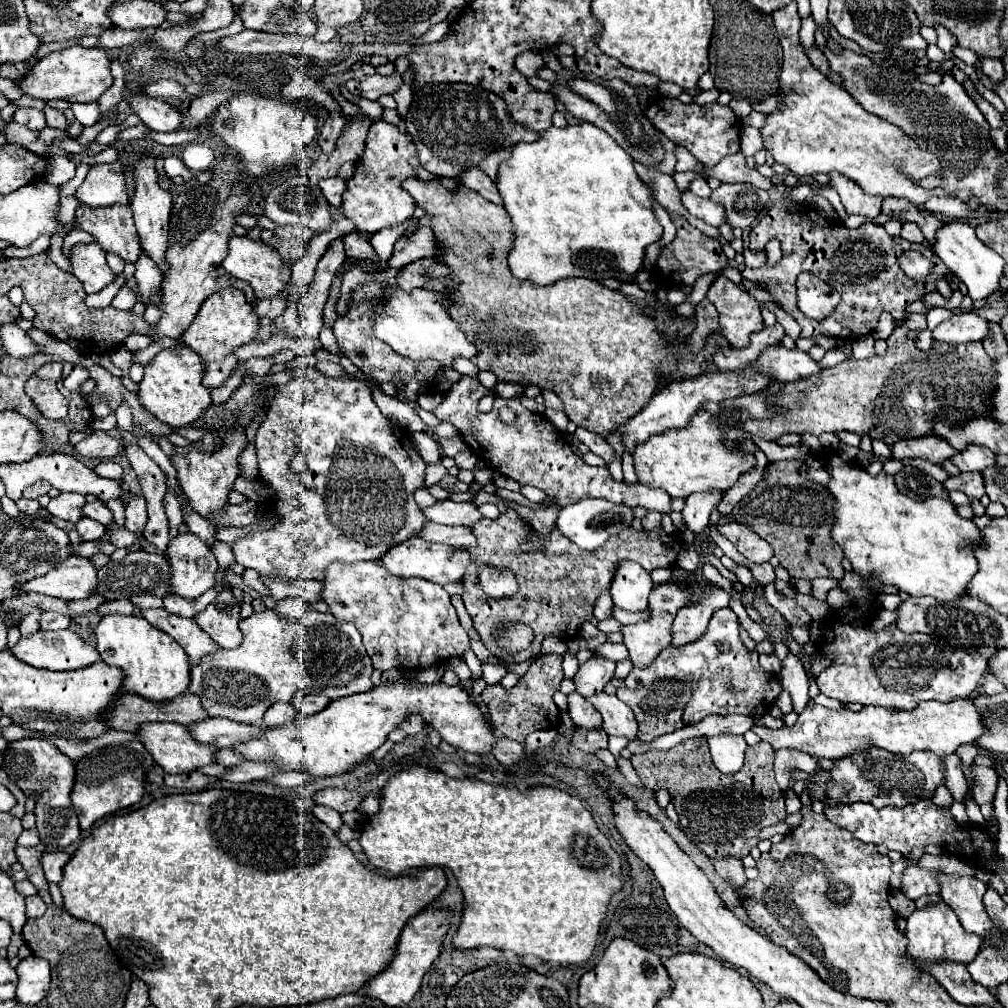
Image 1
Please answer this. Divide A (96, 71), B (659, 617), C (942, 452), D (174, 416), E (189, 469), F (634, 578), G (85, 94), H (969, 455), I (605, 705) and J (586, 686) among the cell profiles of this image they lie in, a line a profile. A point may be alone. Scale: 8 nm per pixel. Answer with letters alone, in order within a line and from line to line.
A G
B
C
D
E
F
H
I
J

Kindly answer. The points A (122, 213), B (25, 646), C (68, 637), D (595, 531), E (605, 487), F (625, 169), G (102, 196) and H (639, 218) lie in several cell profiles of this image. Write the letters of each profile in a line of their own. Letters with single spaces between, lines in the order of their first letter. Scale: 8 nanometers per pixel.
A
B C
D
E
F H
G

